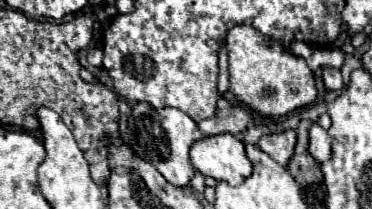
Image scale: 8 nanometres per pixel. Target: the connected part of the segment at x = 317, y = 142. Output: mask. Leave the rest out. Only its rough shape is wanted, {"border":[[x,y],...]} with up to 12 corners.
{"border":[[320,125],[310,127],[310,153],[318,163],[332,155],[332,139]]}

